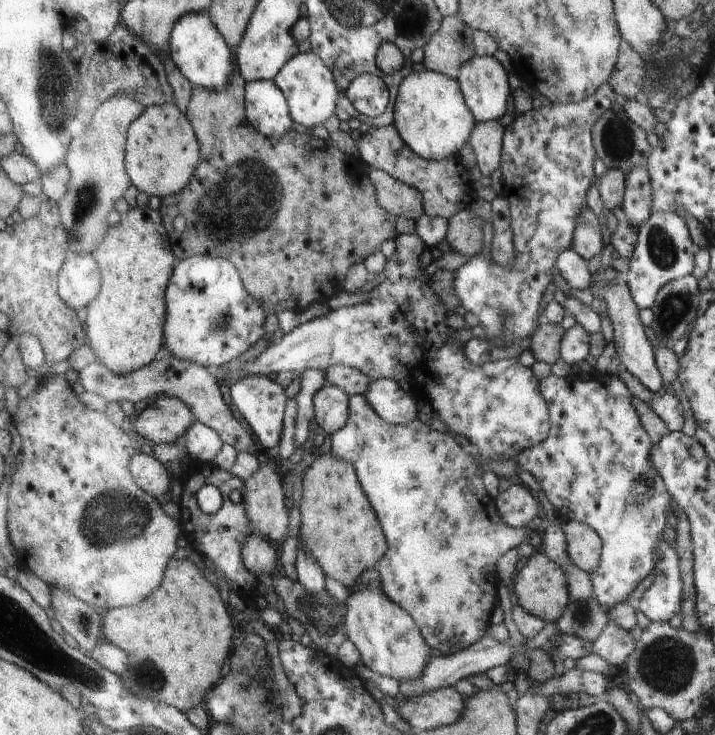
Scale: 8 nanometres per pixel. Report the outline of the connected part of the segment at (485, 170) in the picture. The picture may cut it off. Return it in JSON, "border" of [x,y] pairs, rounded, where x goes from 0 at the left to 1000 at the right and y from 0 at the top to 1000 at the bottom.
{"border":[[[699,162],[669,166],[657,186],[657,199],[666,210],[667,226],[674,239],[684,241],[699,223],[699,196],[702,196],[702,171]]]}

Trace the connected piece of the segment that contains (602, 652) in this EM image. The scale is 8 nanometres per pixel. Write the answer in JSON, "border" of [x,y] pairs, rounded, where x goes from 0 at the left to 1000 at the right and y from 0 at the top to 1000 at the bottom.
{"border":[[[850,842],[850,849],[845,852],[836,871],[829,873],[828,884],[834,893],[850,898],[862,913],[874,903],[888,879],[890,872],[881,865],[881,860],[867,854],[859,844]]]}

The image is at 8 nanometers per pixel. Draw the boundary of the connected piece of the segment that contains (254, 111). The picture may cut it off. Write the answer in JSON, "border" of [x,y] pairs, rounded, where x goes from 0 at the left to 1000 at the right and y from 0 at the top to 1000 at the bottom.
{"border":[[[382,109],[343,113],[343,152],[348,166],[376,189],[396,185],[408,171],[400,135]]]}

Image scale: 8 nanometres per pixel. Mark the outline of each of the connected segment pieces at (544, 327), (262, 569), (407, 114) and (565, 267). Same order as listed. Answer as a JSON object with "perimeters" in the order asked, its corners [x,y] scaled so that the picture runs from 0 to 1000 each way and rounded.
{"perimeters":[[[[761,435],[752,441],[752,449],[744,454],[740,476],[748,490],[778,495],[783,487],[783,469],[790,449],[785,441],[772,441]]],[[[347,729],[338,737],[337,759],[341,770],[357,781],[358,786],[365,782],[375,784],[386,774],[386,751],[378,743],[375,735],[369,735],[369,729]]],[[[599,94],[590,98],[576,95],[571,97],[571,103],[557,121],[551,170],[573,204],[587,215],[615,220],[635,215],[652,196],[663,171],[663,158],[638,109]]],[[[786,340],[780,348],[778,359],[780,370],[792,381],[793,389],[808,403],[820,403],[827,390],[827,373],[822,369],[822,361],[813,348],[797,340]]]]}

